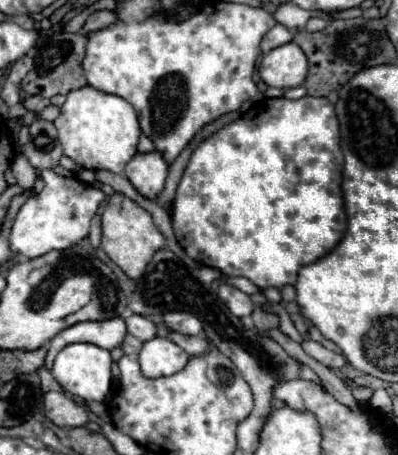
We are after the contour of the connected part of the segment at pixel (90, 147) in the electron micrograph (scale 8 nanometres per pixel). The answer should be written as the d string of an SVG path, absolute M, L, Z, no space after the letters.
M91 85L75 89L67 95L59 117L55 119L57 135L63 145L63 153L85 169L105 169L111 173L123 173L129 159L137 153L137 141L141 135L139 119L131 103L119 95L103 93Z

